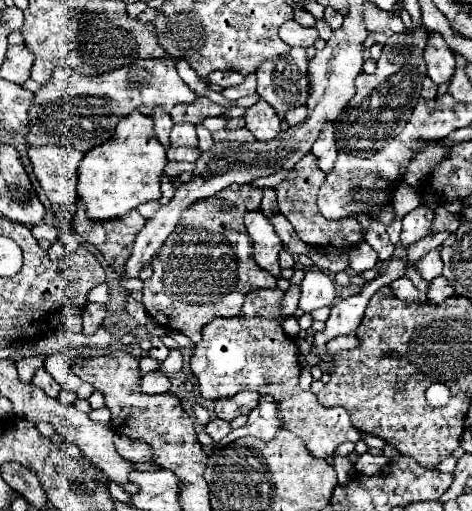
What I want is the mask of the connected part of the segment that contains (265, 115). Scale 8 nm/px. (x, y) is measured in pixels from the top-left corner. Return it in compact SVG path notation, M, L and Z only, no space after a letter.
M260 100L254 106L246 108L244 120L246 120L246 128L254 134L256 140L266 142L280 134L280 118L274 112L274 108L266 104L266 100Z

